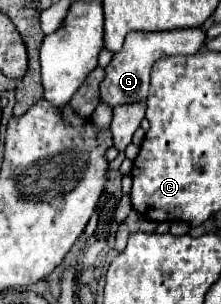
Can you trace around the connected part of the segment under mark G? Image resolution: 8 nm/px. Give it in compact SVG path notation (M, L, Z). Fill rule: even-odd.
M177 29L171 33L129 33L125 37L123 49L115 53L111 63L105 67L105 77L99 85L99 93L101 93L99 103L105 103L109 107L145 103L153 65L173 55L193 55L201 49L203 41L205 41L205 33L201 29Z

